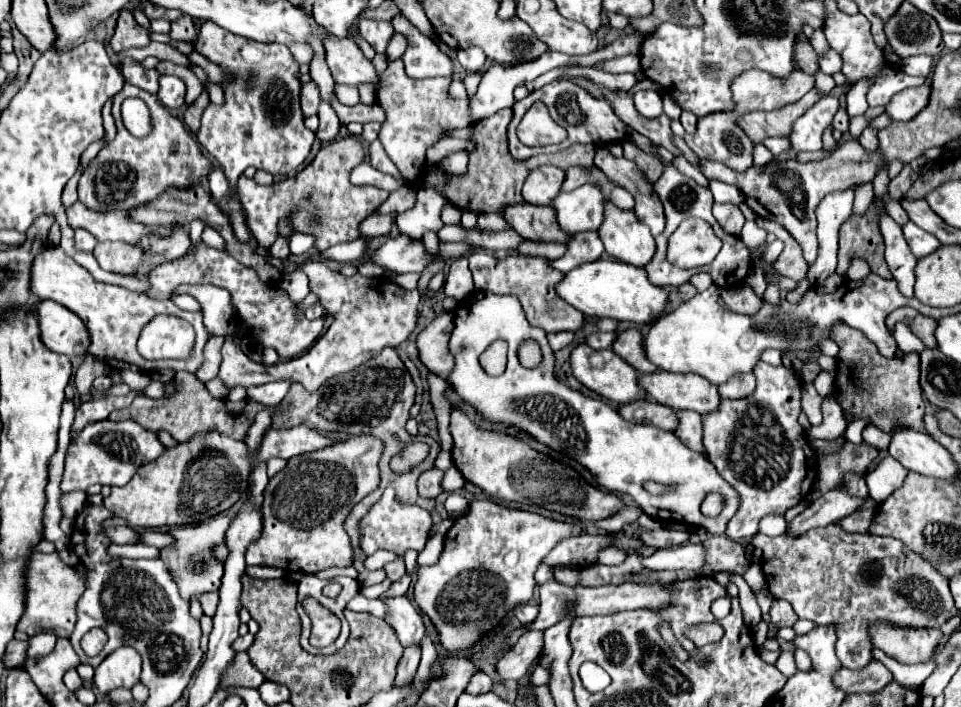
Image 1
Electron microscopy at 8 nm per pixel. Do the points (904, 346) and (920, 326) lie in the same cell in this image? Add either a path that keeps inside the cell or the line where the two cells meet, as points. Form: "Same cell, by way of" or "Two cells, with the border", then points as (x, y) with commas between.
Two cells, with the border (892, 332), (898, 323), (903, 323), (911, 329), (911, 332), (917, 338), (923, 341), (926, 347)

